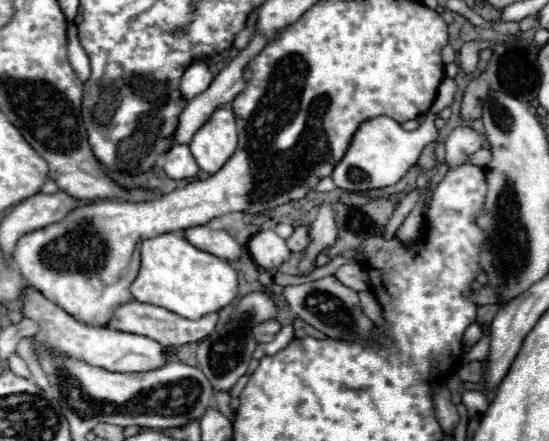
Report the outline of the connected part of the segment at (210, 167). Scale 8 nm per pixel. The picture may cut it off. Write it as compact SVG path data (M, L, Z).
M218 108L196 132L194 140L190 142L190 152L204 172L214 174L236 152L236 144L238 132L234 112L230 108Z

